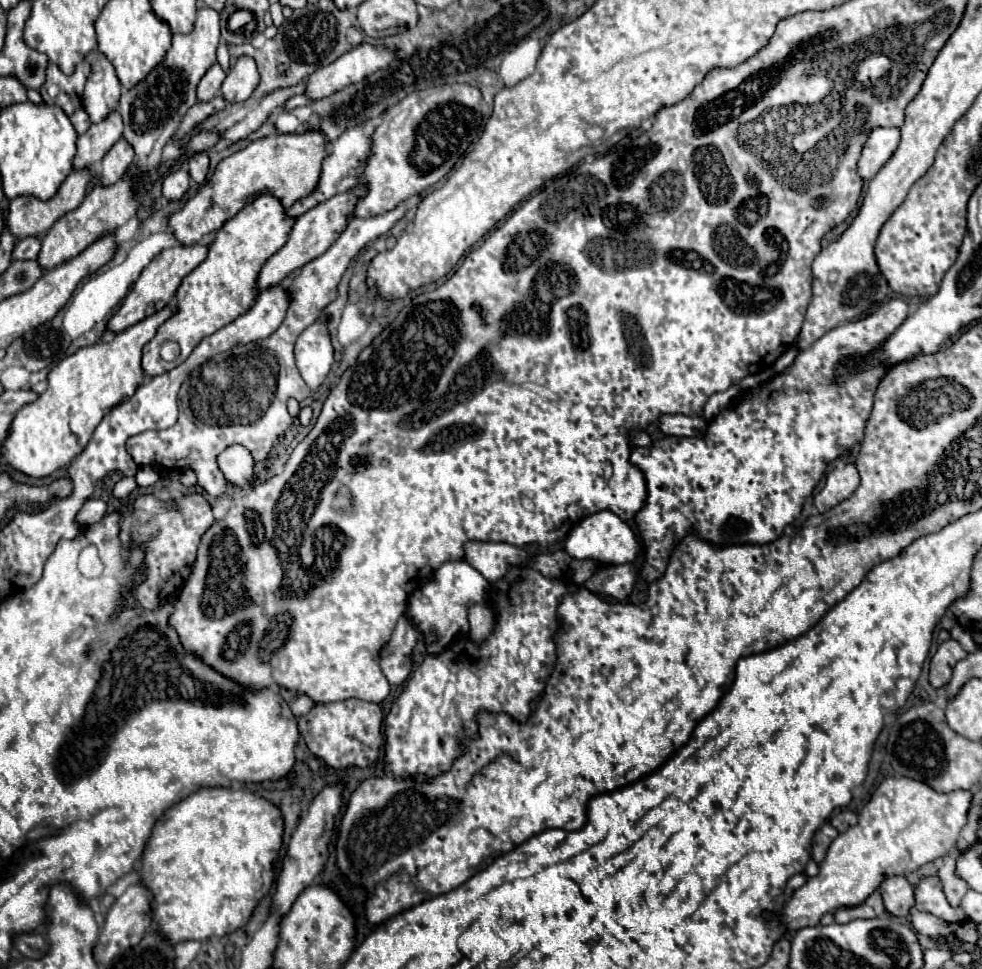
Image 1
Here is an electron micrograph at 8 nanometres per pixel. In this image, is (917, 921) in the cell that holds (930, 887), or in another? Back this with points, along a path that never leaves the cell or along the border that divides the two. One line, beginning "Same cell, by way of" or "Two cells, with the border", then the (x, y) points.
Two cells, with the border (915, 908), (918, 909), (918, 911), (932, 913), (932, 915), (936, 915), (936, 917), (944, 919), (944, 921), (956, 922), (959, 924)

